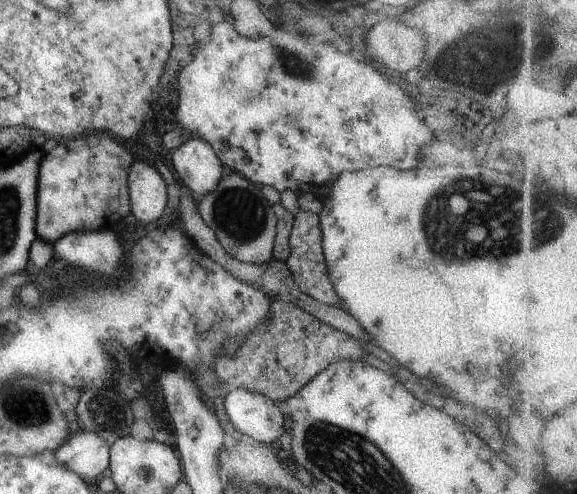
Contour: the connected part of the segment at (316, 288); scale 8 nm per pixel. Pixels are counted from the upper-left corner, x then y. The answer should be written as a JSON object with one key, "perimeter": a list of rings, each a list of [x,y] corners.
{"perimeter":[[[299,211],[293,220],[291,234],[289,234],[289,256],[284,264],[293,278],[293,282],[305,296],[309,296],[315,302],[321,302],[325,306],[339,308],[341,300],[337,292],[333,289],[333,284],[329,280],[327,266],[323,262],[323,250],[321,250],[321,232],[319,232],[319,222],[313,212]]]}

